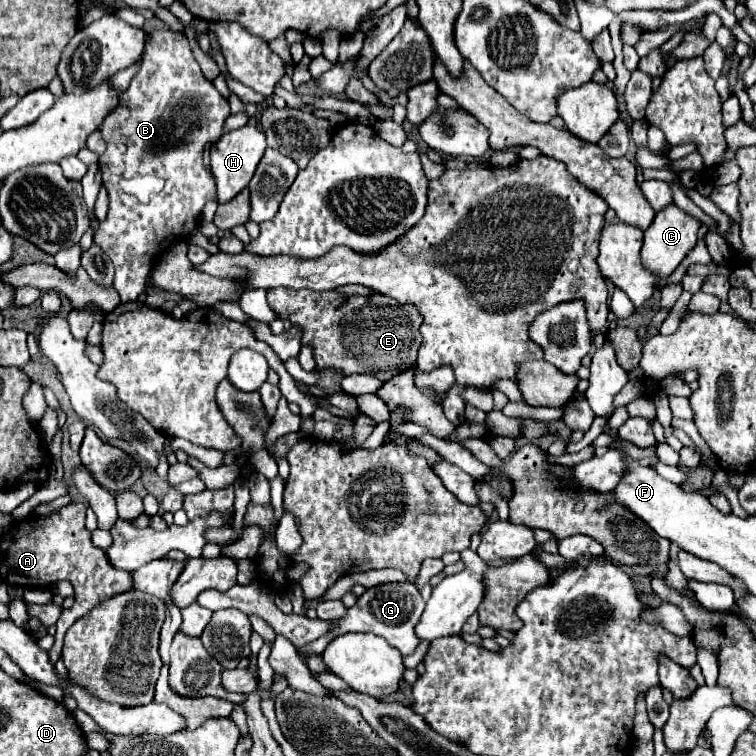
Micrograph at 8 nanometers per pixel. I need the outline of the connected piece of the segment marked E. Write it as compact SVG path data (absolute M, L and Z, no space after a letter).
M269 289L267 303L279 319L289 319L303 333L301 345L313 347L317 369L335 367L347 375L367 373L379 381L415 367L421 345L421 315L411 303L397 303L387 295L357 295L355 299L337 291L315 293L309 289Z

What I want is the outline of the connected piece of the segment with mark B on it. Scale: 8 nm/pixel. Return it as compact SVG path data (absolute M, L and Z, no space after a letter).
M153 29L147 33L147 41L145 41L145 51L143 51L143 57L141 57L141 67L139 71L133 75L131 79L131 85L127 91L121 93L121 99L119 99L119 107L105 119L105 123L101 125L101 135L105 139L105 153L101 155L99 159L99 169L103 173L103 187L107 189L109 193L109 213L107 213L107 219L99 225L99 231L95 235L95 243L111 257L113 265L115 265L115 289L121 297L121 303L129 303L129 301L137 301L137 297L145 291L145 279L147 279L147 273L153 269L153 265L157 263L157 259L167 251L167 247L171 243L177 243L177 241L185 241L189 237L189 233L197 227L199 223L199 215L205 207L205 203L209 199L215 199L215 179L213 175L203 167L203 149L207 143L215 143L221 133L223 133L223 123L225 119L229 117L229 103L221 97L221 93L215 89L215 85L211 81L205 79L205 75L201 73L201 67L199 63L195 61L193 53L191 53L191 47L189 47L189 39L183 35L183 33L175 33L175 31L169 31L169 29Z

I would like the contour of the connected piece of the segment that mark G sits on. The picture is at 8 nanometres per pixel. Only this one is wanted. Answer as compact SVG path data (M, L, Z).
M385 583L367 589L361 597L357 597L357 603L347 609L347 613L333 623L337 623L337 635L349 633L349 631L363 631L363 633L375 633L383 637L391 647L397 647L401 655L411 655L417 647L417 635L415 625L425 609L425 601L421 599L421 593L411 583Z

